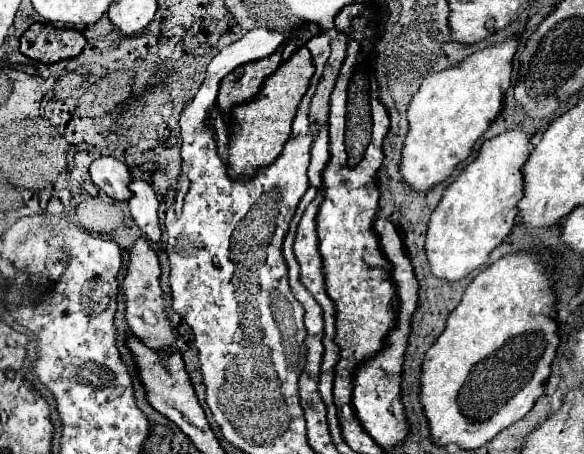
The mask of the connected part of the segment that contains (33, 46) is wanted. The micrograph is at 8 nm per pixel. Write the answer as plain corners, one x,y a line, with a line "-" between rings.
33,23
21,37
19,51
33,61
57,63
77,57
87,39
77,29
55,29
53,25

